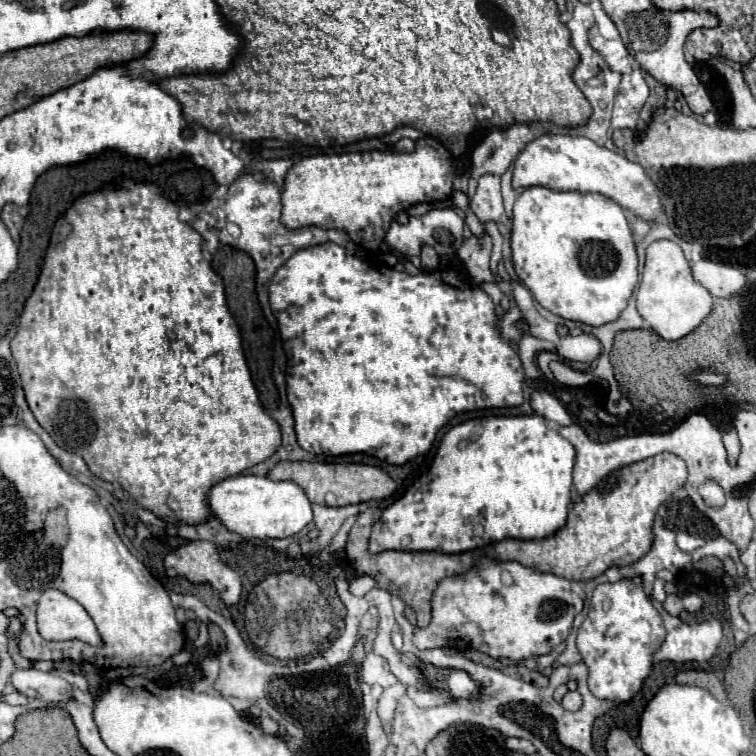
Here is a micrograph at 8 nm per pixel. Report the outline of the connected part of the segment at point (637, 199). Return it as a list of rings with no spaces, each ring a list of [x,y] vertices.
[[[542,134],[528,142],[514,160],[512,188],[530,186],[544,186],[554,192],[598,192],[612,198],[624,210],[640,216],[646,222],[654,220],[658,214],[664,212],[658,198],[658,190],[640,164],[630,162],[626,156],[602,148],[584,136]]]

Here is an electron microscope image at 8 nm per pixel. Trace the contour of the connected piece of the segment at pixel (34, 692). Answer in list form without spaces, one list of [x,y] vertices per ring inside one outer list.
[[[28,668],[28,670],[16,670],[12,674],[12,686],[26,694],[28,698],[36,698],[36,700],[44,700],[44,702],[52,702],[52,704],[60,704],[60,702],[68,702],[74,698],[74,686],[62,678],[58,678],[56,674],[50,672],[40,672],[36,668]]]

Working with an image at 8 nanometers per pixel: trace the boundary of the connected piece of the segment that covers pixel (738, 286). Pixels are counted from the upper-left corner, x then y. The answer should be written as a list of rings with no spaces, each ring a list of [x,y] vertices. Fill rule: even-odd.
[[[698,260],[690,264],[694,280],[702,284],[712,296],[728,298],[732,294],[738,294],[746,286],[746,276],[728,264],[718,264],[712,260]]]

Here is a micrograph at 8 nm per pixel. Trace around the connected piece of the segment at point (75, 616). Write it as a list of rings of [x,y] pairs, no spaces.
[[[46,590],[37,602],[36,619],[40,635],[46,640],[78,639],[93,646],[102,646],[102,639],[88,612],[60,590]]]

